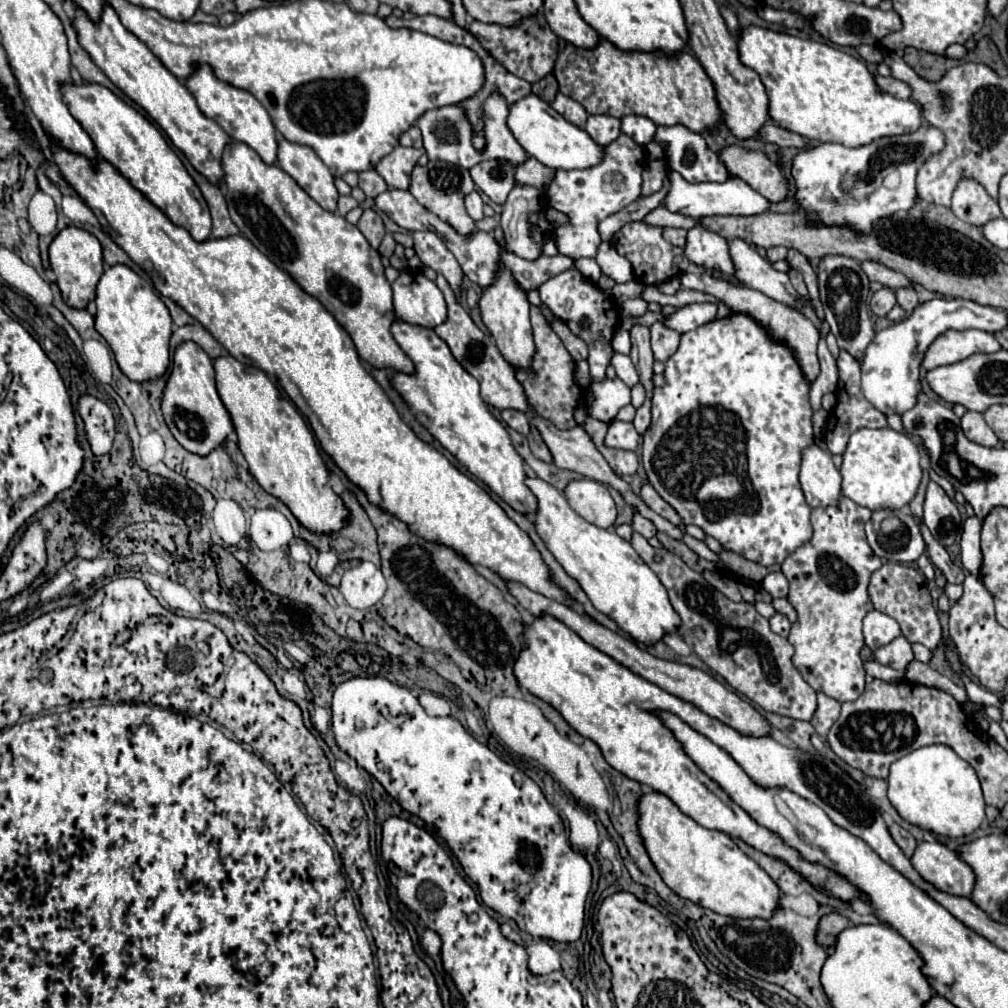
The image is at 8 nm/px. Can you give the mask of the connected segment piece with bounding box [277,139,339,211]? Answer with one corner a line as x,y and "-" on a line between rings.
279,139
279,167
291,175
325,211
337,211
337,187
327,165
311,147

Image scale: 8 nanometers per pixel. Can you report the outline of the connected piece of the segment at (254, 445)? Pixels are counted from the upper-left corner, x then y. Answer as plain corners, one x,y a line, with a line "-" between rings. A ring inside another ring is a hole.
231,355
215,359
213,365
217,373
217,391
233,419
239,449
245,455
249,471
257,483
267,493
283,501
297,521
313,535
331,535
331,531
339,531
351,515
347,515
343,499
339,499
339,495
331,489
329,469
323,463
315,437
295,403
279,391
261,369
239,363

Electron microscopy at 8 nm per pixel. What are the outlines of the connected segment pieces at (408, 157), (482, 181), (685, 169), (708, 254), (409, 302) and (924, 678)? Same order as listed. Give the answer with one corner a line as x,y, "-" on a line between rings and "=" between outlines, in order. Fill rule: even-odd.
397,145
389,155
385,155
375,165
375,169
391,187
407,189
411,183
411,171
421,155
423,155
423,149
=
489,159
475,165
471,177
477,189
481,189
491,201
503,205
515,183
515,165
511,161
=
683,125
657,127
655,141
665,141
667,145
667,165
673,171
679,171
689,183
705,181
727,181
729,173
717,159
717,155
707,149
703,135
689,131
=
699,225
689,229
685,255
693,265
699,265
703,269
711,269
711,271
715,269
723,275
735,273
735,265
731,261
727,241
721,235
707,231
=
403,271
393,283
395,315
403,323
435,329
447,321
447,303
441,289
423,271
=
913,661
909,667
907,667
907,679
913,681
913,683
921,683
921,685
927,685
927,687
935,687
935,689
943,689
945,693
953,695
959,703
965,703
967,701
967,695
965,695
965,689
963,687
957,687
949,677
933,671
929,665
925,663
919,663
919,661

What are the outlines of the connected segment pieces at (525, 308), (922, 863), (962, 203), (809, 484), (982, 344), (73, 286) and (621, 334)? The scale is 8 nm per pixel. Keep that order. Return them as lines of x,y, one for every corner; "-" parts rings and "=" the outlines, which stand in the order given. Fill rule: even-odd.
501,269
497,281
483,291
479,309
483,323
491,331
505,361
515,369
531,369
531,359
535,357
535,341
533,341
531,319
529,319
531,305
527,303
527,295
517,287
517,283
513,281
507,269
=
939,841
919,843
915,855
911,857
911,865
923,879
945,893
969,897
975,887
973,869
959,857
957,851
=
963,177
953,193
953,203
951,203
953,213
971,223
971,225
983,225
989,219
1001,217
999,203
987,195
985,187
981,183
975,183
975,179
=
809,445
801,453
801,489
809,507
835,505
841,497
841,475
831,461
831,453
819,445
=
965,329
965,331
945,331
939,335
925,353
923,367
935,369
939,365
957,363
973,353
995,353
1001,345
997,343
993,333
979,331
979,329
=
69,225
53,239
49,245
49,261
51,269
57,275
57,285
61,289
63,301
73,309
87,309
91,301
95,301
95,289
103,275
103,253
101,243
89,231
=
619,329
617,333
615,333
615,337
613,337
613,341
611,341
611,345
613,345
613,349
615,351
619,351
619,353
629,353
629,349
631,349
631,339
629,339
629,333
625,331
625,329

